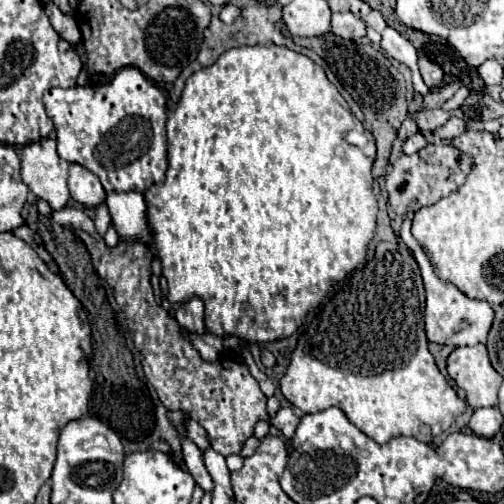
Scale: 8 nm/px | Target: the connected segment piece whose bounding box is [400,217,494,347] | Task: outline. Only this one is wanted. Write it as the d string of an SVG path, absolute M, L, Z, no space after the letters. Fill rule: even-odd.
M406 217L402 221L400 227L400 239L410 247L410 251L416 257L416 263L420 265L420 273L424 279L424 289L426 294L426 306L424 312L425 333L428 335L428 341L432 343L440 343L440 345L478 345L478 343L486 343L492 319L494 319L494 311L486 301L476 301L476 299L468 299L462 291L458 291L450 281L442 281L434 275L432 265L428 261L428 257L424 255L422 247L416 243L416 239L410 233L410 217Z

